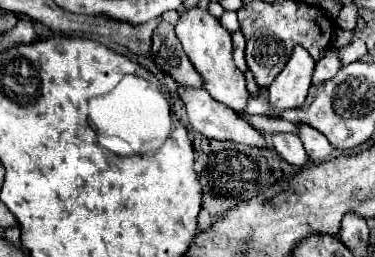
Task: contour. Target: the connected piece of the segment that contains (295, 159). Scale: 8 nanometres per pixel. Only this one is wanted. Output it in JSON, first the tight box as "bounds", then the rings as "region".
{"bounds":[272,134,308,166],"region":[[[272,134],[272,144],[274,150],[292,166],[304,166],[308,162],[308,154],[298,134]]]}

